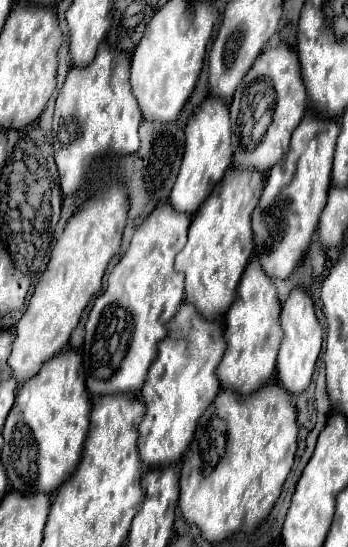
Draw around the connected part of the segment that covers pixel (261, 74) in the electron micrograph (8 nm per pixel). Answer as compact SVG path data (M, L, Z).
M287 44L265 50L255 60L241 86L235 90L231 102L233 166L267 172L273 164L277 164L287 154L291 132L303 118L305 100L307 96L295 50L291 50Z

